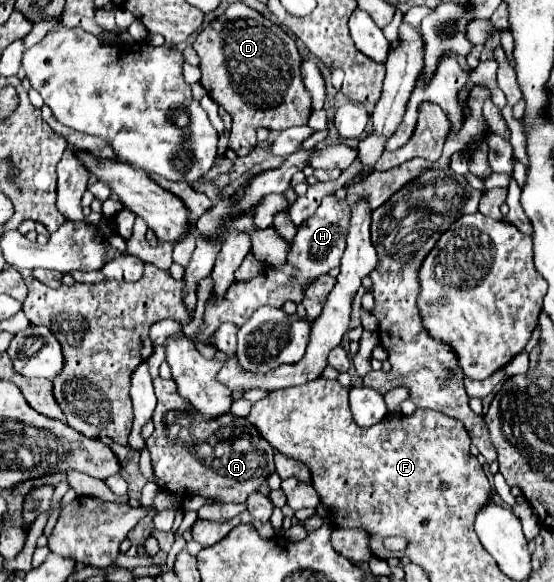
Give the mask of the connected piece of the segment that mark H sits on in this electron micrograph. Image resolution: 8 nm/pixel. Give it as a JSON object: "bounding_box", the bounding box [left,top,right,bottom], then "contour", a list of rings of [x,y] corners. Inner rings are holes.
{"bounding_box":[199,196,351,344],"contour":[[[325,196],[321,206],[317,208],[317,212],[299,226],[297,236],[295,236],[293,244],[289,246],[287,262],[283,266],[277,266],[273,270],[267,268],[265,272],[261,272],[257,278],[253,278],[249,282],[233,282],[231,288],[227,290],[225,300],[219,306],[213,306],[211,302],[207,302],[205,322],[199,330],[199,340],[203,344],[207,344],[207,338],[211,334],[215,334],[215,330],[223,322],[233,322],[237,326],[243,326],[253,316],[253,312],[261,306],[281,308],[287,300],[299,304],[303,298],[303,290],[309,284],[309,278],[313,280],[313,278],[327,274],[329,270],[339,266],[341,254],[345,250],[349,218],[351,218],[351,212],[349,212],[349,206],[345,204],[345,200],[339,200],[337,196]]]}

